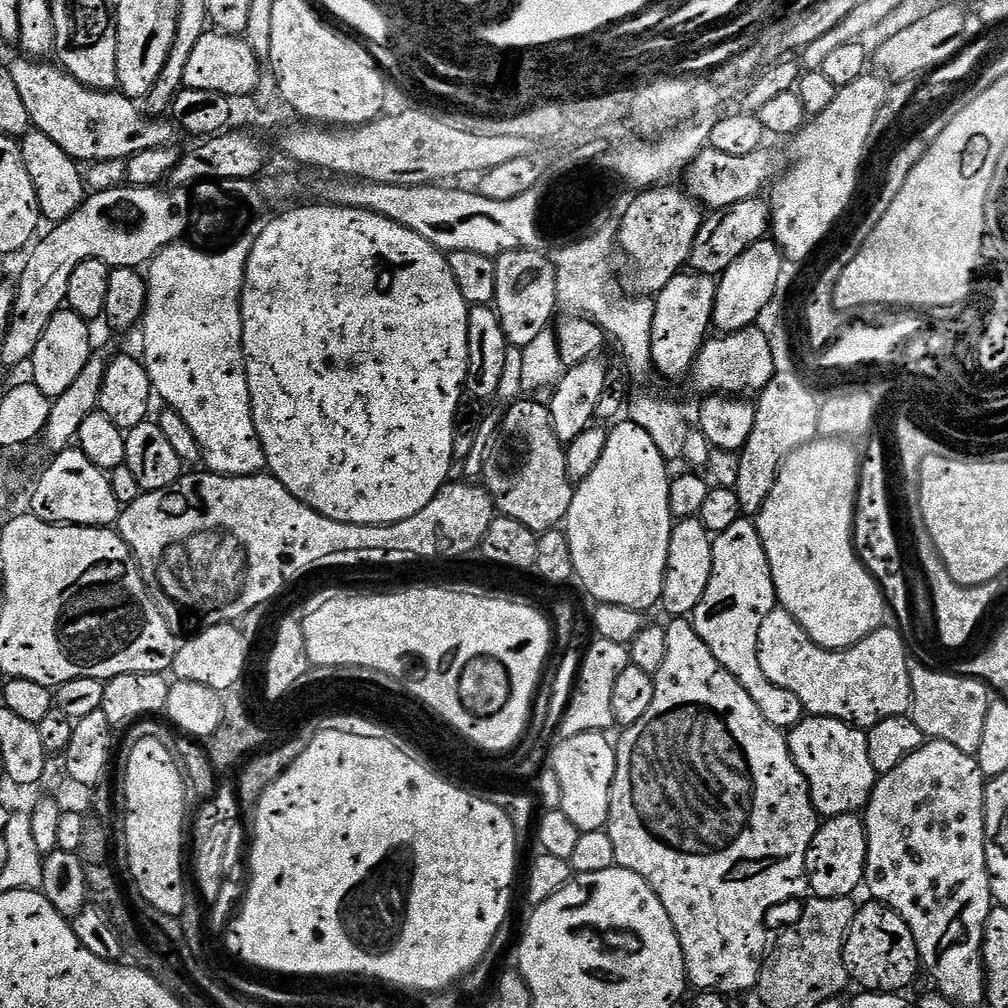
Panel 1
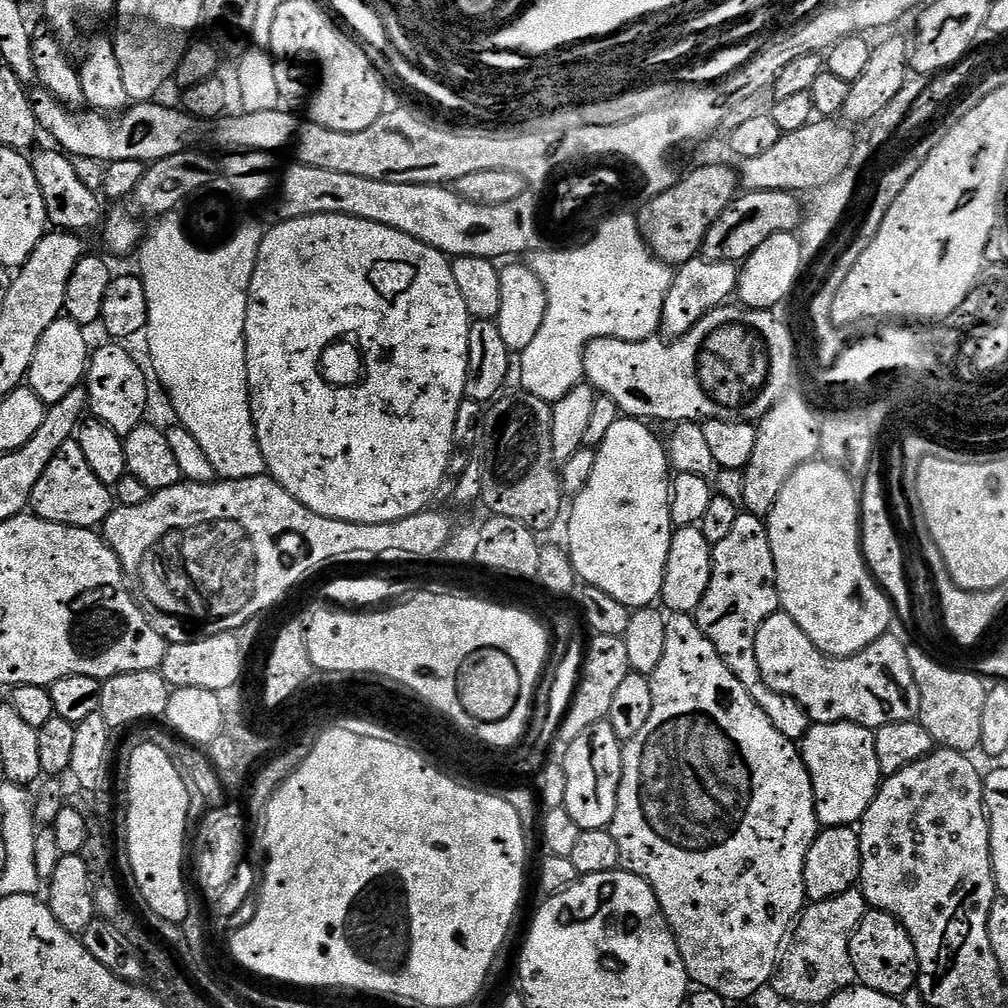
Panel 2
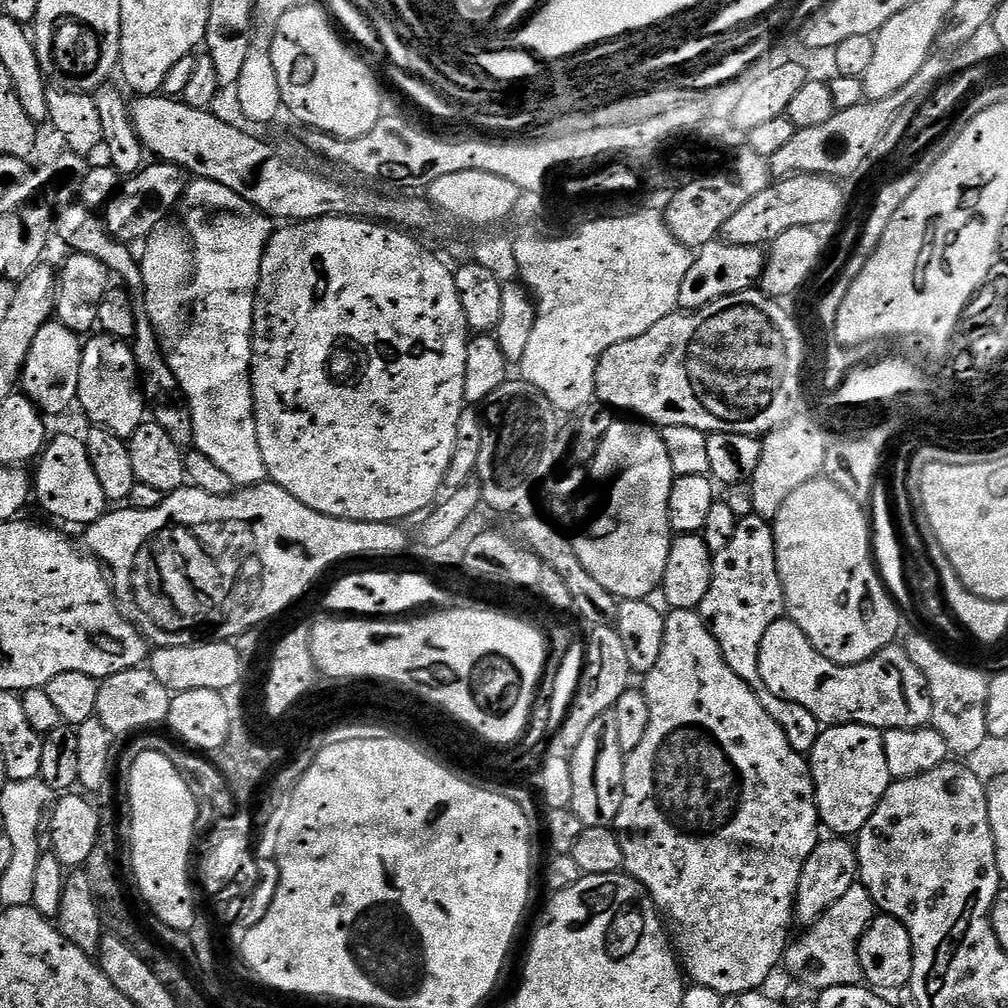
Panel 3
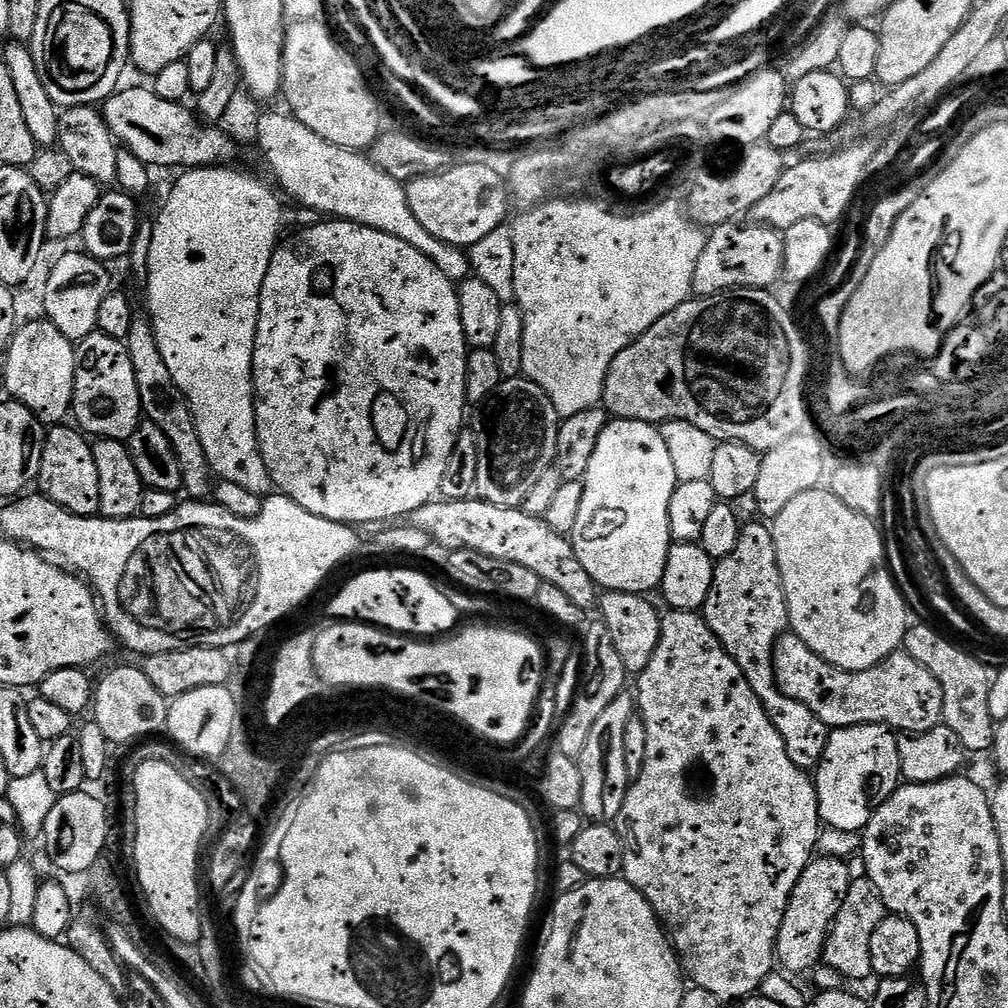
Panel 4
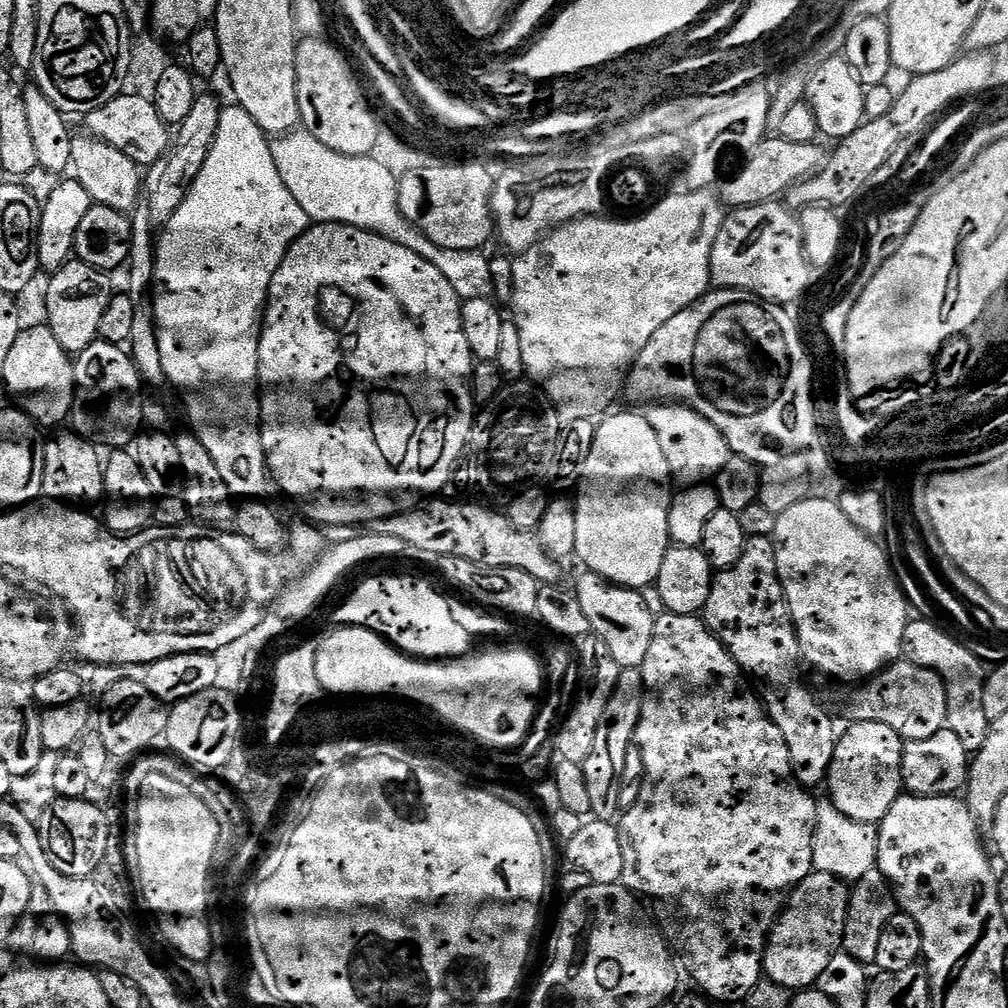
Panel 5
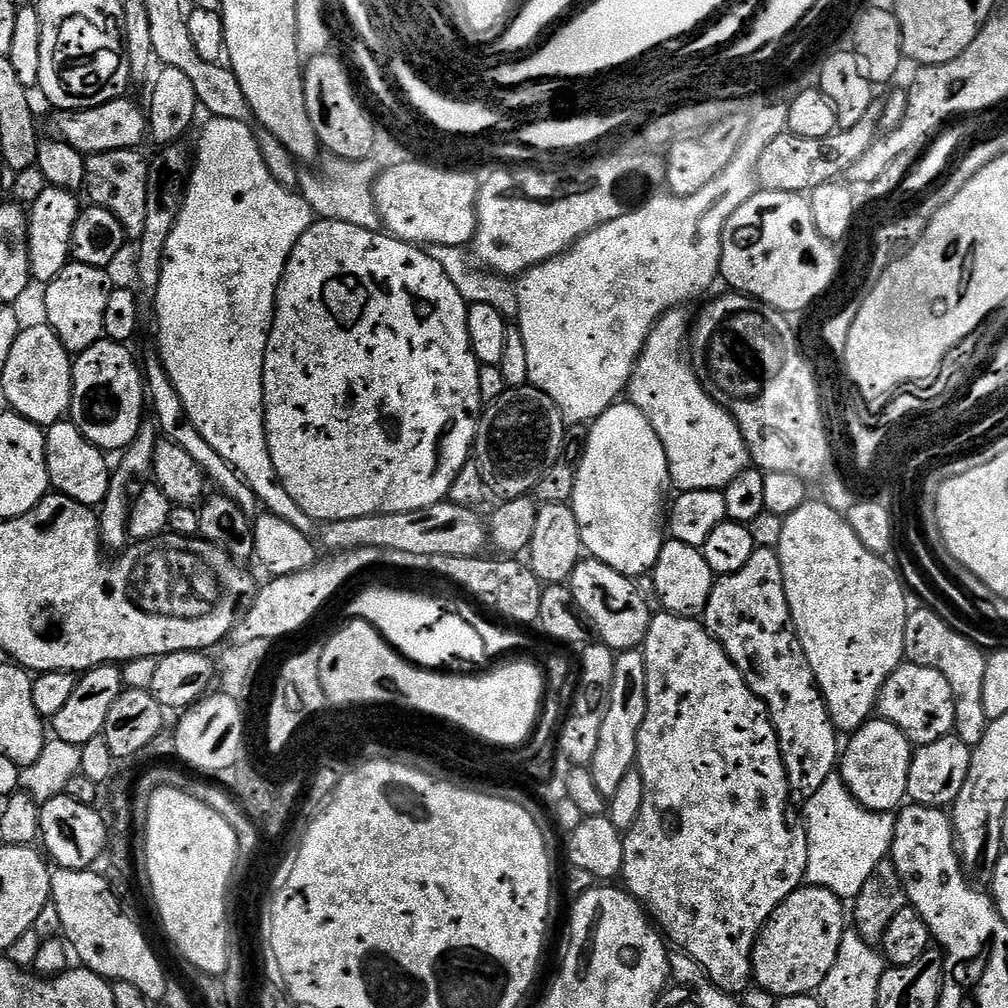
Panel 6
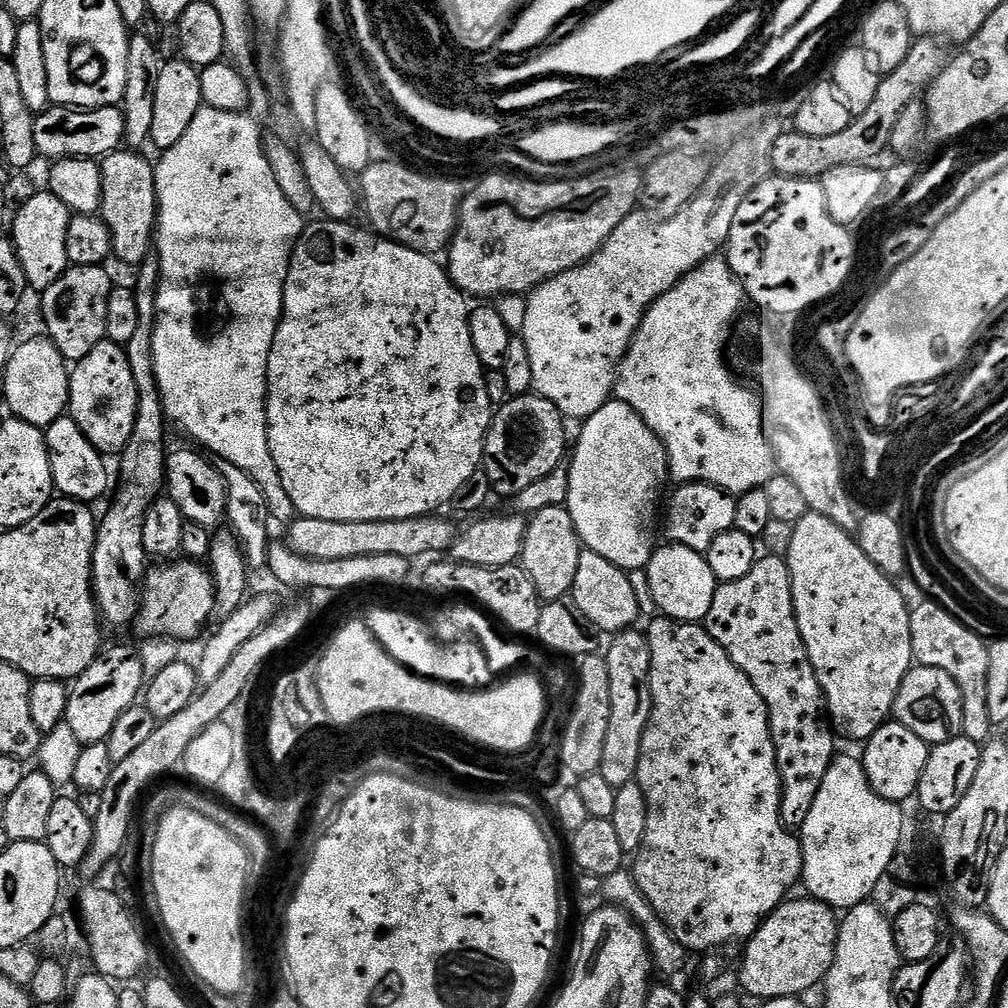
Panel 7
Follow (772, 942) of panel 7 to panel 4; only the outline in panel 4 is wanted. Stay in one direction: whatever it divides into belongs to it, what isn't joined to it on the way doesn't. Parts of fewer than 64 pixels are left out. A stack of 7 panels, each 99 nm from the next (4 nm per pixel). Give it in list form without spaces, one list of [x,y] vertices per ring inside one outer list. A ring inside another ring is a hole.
[[[820,854],[808,863],[806,870],[802,870],[802,878],[798,878],[798,886],[794,886],[790,894],[776,939],[776,958],[785,973],[808,974],[821,963],[828,932],[836,921],[838,910],[842,910],[842,902],[854,879],[854,872],[844,864],[847,863],[839,856]]]

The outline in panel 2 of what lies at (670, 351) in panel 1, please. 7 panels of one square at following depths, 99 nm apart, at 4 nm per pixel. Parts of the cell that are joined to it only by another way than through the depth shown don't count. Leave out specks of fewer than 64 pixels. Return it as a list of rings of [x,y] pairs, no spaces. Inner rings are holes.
[[[697,258],[679,265],[672,277],[670,294],[666,294],[666,306],[662,306],[660,332],[668,338],[684,336],[706,314],[731,301],[728,299],[737,295],[739,282],[740,268],[730,262]]]

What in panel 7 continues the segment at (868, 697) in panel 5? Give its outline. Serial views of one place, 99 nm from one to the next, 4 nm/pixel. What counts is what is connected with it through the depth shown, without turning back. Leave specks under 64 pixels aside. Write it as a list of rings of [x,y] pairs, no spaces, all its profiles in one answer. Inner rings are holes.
[[[913,666],[906,678],[902,678],[892,716],[895,723],[906,726],[906,730],[914,730],[914,734],[918,734],[918,738],[930,746],[950,742],[950,738],[962,733],[962,690],[958,690],[958,682],[954,682],[946,670]]]

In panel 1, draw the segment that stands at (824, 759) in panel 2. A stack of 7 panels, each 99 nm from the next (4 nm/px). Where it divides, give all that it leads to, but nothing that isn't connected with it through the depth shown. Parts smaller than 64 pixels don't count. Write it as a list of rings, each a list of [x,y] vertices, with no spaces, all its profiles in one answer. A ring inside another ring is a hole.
[[[808,714],[787,733],[786,739],[792,761],[808,779],[808,789],[812,791],[812,805],[815,806],[821,817],[846,816],[867,809],[868,800],[872,797],[872,788],[878,779],[874,766],[870,766],[867,731],[856,728],[844,720]]]

